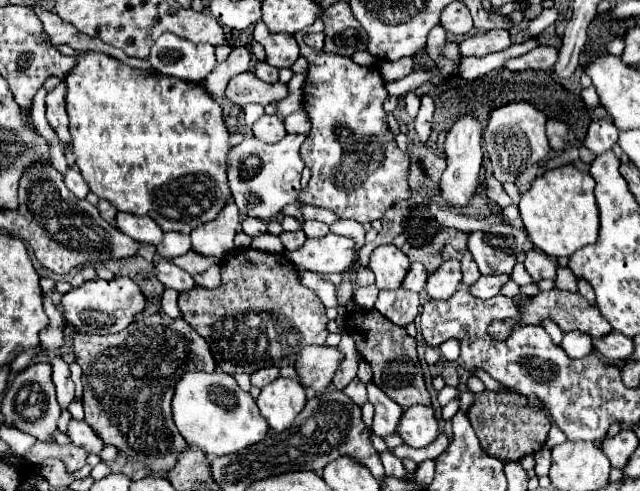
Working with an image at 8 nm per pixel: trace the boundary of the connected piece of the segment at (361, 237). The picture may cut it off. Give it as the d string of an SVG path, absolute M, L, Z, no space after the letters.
M338 220L334 222L330 226L330 231L338 234L338 235L343 235L346 237L351 237L352 239L357 239L354 240L356 243L356 255L355 255L355 261L353 261L352 268L357 268L358 265L358 255L361 247L365 244L365 230L363 228L363 225L355 220Z

